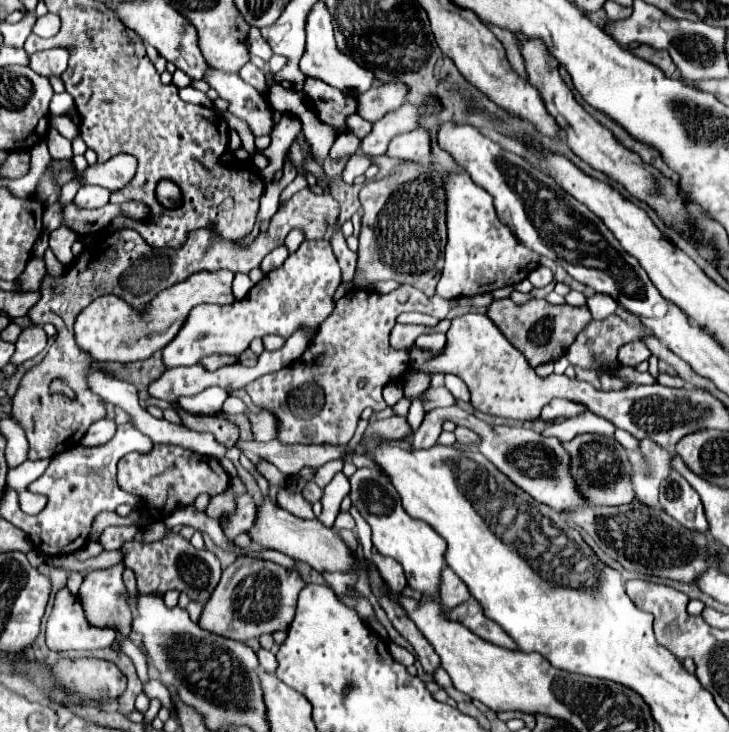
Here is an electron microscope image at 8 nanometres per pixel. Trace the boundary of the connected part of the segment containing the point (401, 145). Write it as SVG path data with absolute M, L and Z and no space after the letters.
M416 128L412 132L396 136L390 142L386 156L396 158L396 160L422 160L422 158L428 158L432 154L430 144L432 144L430 130Z

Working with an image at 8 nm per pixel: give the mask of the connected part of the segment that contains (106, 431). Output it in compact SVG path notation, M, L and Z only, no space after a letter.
M102 418L88 428L88 432L84 434L84 438L80 442L82 442L82 446L94 448L94 446L100 446L100 444L106 444L114 436L114 432L116 432L116 424L112 420Z

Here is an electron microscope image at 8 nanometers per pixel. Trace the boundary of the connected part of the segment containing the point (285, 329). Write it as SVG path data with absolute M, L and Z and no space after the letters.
M304 240L300 248L290 254L282 266L268 272L246 294L246 298L228 306L200 304L198 308L192 308L178 336L162 350L164 366L192 366L208 354L238 356L248 348L252 338L262 338L266 334L288 338L298 328L302 328L302 324L314 324L314 328L320 328L322 320L326 320L326 316L330 316L336 306L336 302L332 300L340 284L340 266L336 262L330 242Z

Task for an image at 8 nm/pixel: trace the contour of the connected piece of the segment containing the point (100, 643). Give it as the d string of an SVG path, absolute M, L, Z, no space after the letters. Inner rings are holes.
M66 586L56 592L52 614L46 624L46 644L54 652L62 650L96 650L96 648L106 648L114 642L114 630L112 628L94 628L86 616L84 608L78 596L74 596Z

